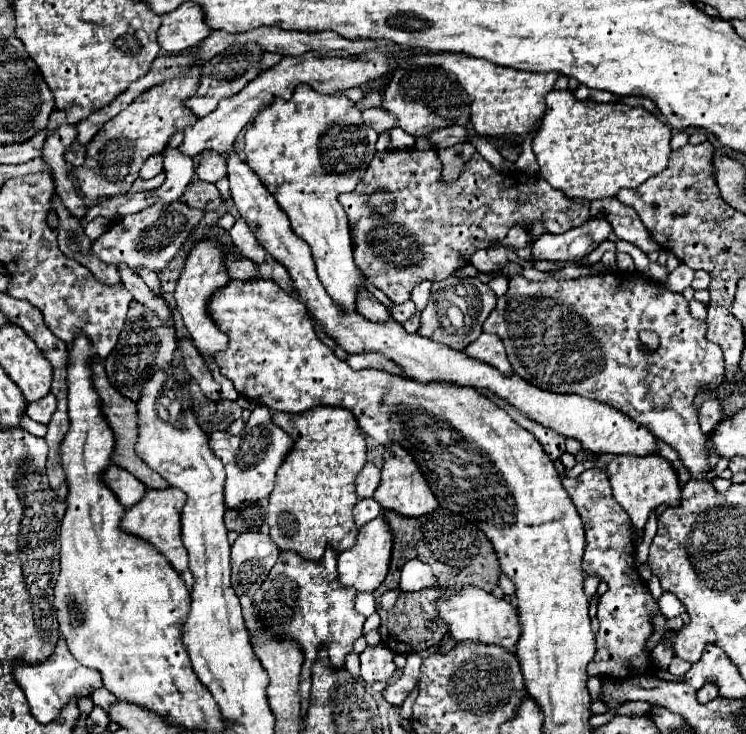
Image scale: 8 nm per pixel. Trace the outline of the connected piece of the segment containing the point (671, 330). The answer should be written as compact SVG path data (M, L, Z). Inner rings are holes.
M602 272L602 274L586 274L586 276L578 276L578 278L562 278L562 280L556 280L556 278L546 278L542 282L530 282L522 276L514 276L508 284L508 292L498 298L498 304L496 308L492 310L490 318L484 322L484 332L494 332L500 336L500 340L504 342L506 346L506 352L508 354L514 354L514 360L510 360L514 372L524 378L526 382L542 388L542 390L548 390L548 392L558 392L558 394L578 394L578 396L586 396L586 398L594 398L594 400L600 400L600 402L606 402L618 410L622 410L624 414L628 414L634 422L646 426L652 434L656 434L660 440L664 440L666 444L670 444L678 454L680 454L680 460L684 462L684 466L688 468L690 472L690 478L696 478L696 480L706 480L706 482L712 482L714 476L710 476L710 464L708 464L708 448L706 448L706 434L702 434L700 430L700 424L698 424L698 410L694 408L694 398L696 394L700 392L700 388L708 388L708 390L716 390L722 380L724 380L724 358L722 358L722 348L718 344L712 344L706 340L706 320L696 320L692 318L690 314L690 308L688 308L688 300L682 296L682 294L674 294L670 290L666 290L666 286L662 286L662 282L642 274L642 272ZM640 330L654 330L658 336L660 336L660 348L654 352L654 354L648 354L640 340L638 340L638 332Z

